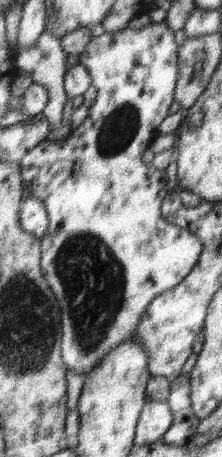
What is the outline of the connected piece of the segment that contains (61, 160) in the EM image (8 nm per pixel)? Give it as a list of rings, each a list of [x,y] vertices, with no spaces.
[[[165,21],[159,24],[147,24],[140,30],[131,30],[126,27],[118,32],[104,33],[93,37],[85,50],[79,55],[80,63],[89,71],[92,85],[97,88],[95,103],[89,108],[88,116],[65,140],[55,142],[43,140],[25,153],[20,160],[21,179],[23,188],[29,189],[29,197],[39,197],[41,207],[45,208],[48,216],[48,228],[40,239],[40,270],[47,280],[50,290],[58,301],[62,318],[62,345],[60,348],[62,362],[67,370],[73,370],[86,377],[101,360],[102,356],[117,347],[121,341],[131,337],[136,331],[139,319],[145,308],[159,294],[174,288],[189,275],[193,266],[198,262],[202,252],[201,242],[189,232],[167,222],[161,214],[161,204],[168,194],[168,176],[165,169],[158,169],[152,163],[145,164],[141,157],[157,136],[161,121],[169,114],[169,106],[174,101],[174,90],[178,78],[178,52],[179,46],[175,41],[173,30],[169,29]]]

